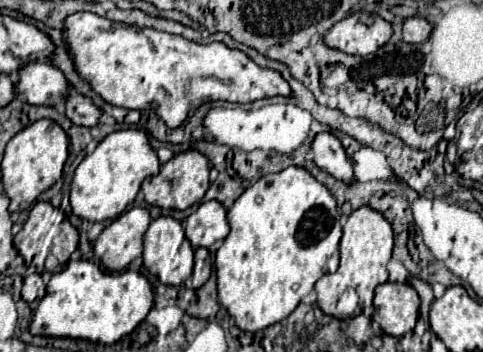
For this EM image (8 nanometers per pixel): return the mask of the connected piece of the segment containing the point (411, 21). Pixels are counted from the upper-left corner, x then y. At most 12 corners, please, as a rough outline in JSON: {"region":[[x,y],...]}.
{"region":[[414,16],[404,22],[402,38],[422,44],[432,34],[432,22]]}

